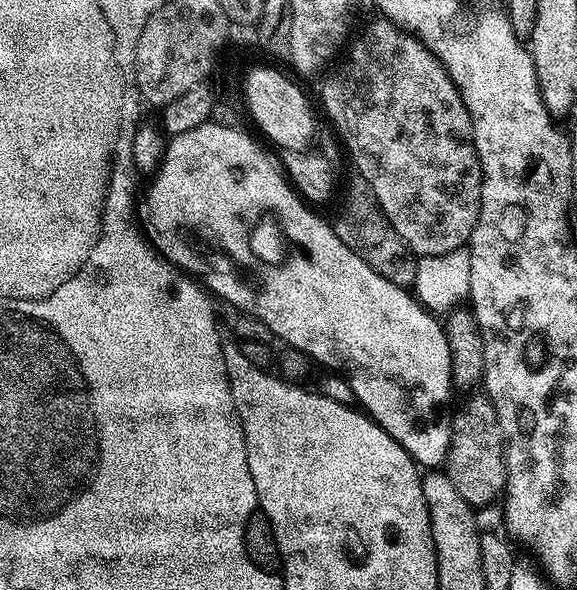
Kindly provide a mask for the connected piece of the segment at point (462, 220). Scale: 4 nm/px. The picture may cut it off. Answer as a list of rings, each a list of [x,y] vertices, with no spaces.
[[[383,17],[377,18],[377,23],[372,23],[356,40],[351,40],[350,46],[347,48],[348,60],[340,67],[340,72],[333,79],[328,79],[321,89],[320,95],[324,98],[324,111],[332,118],[334,126],[340,130],[340,135],[344,138],[344,143],[348,146],[348,151],[352,154],[352,163],[355,170],[362,177],[366,177],[366,181],[372,186],[376,183],[376,171],[448,171],[448,175],[452,175],[452,179],[456,179],[456,187],[464,187],[464,183],[460,183],[460,179],[464,179],[464,171],[468,171],[468,179],[472,179],[472,183],[468,183],[468,199],[440,199],[440,203],[444,203],[444,219],[440,219],[440,227],[400,227],[398,234],[408,242],[408,248],[412,250],[413,255],[419,257],[422,255],[441,255],[442,253],[450,253],[454,249],[465,246],[468,238],[472,235],[472,230],[476,224],[476,218],[480,212],[480,162],[478,161],[478,153],[476,146],[472,141],[472,122],[470,121],[470,113],[466,109],[466,105],[460,100],[460,91],[452,84],[452,79],[444,71],[444,67],[431,55],[429,51],[420,43],[413,35],[397,27],[395,23],[391,23],[389,19]]]

